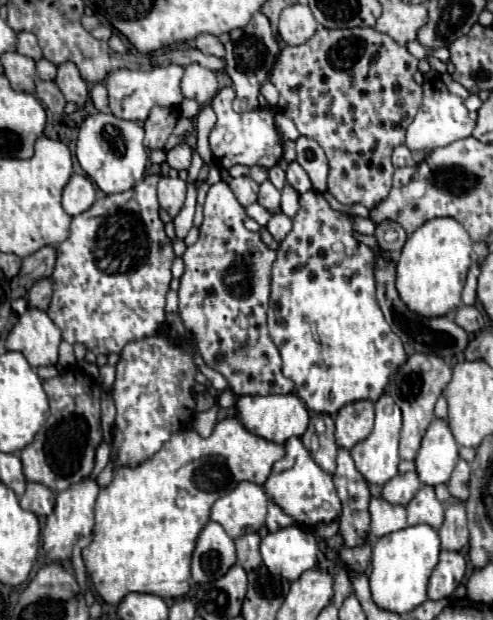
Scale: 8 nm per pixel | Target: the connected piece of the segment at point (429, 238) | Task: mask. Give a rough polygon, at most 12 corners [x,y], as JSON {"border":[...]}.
{"border":[[431,219],[397,261],[403,303],[427,317],[461,305],[473,241]]}

